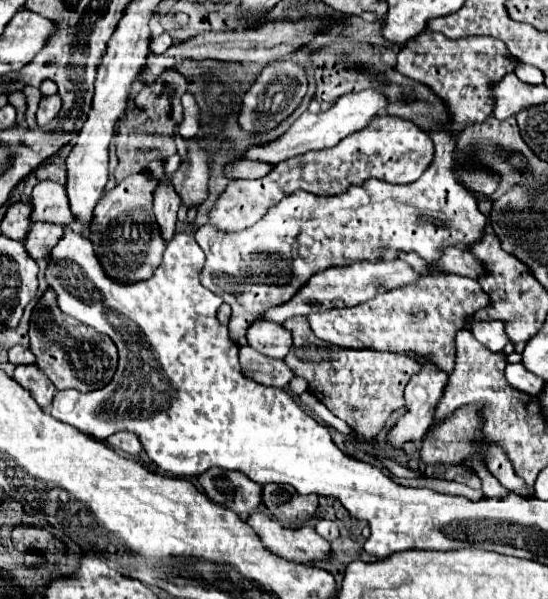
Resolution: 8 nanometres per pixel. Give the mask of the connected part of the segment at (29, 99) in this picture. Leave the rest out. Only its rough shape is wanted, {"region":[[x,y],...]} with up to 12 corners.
{"region":[[26,86],[25,119],[37,126],[36,112],[42,97],[39,88]]}

